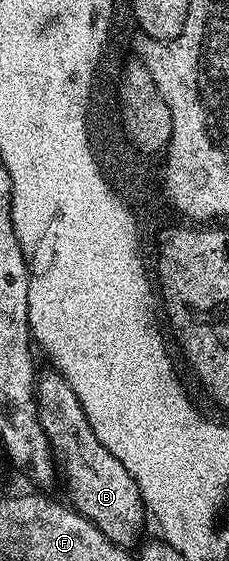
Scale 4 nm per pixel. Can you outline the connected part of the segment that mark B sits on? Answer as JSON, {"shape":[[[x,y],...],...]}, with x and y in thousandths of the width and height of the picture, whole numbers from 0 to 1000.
{"shape":[[[231,652],[205,654],[205,663],[170,661],[148,688],[148,708],[166,725],[175,759],[192,759],[192,774],[210,781],[218,799],[236,806],[249,840],[262,843],[262,863],[288,868],[284,889],[319,907],[415,934],[463,955],[585,955],[620,941],[620,932],[646,927],[646,907],[629,897],[629,879],[603,861],[576,852],[568,840],[520,824],[502,813],[419,781],[393,765],[367,727],[297,681]]]}

